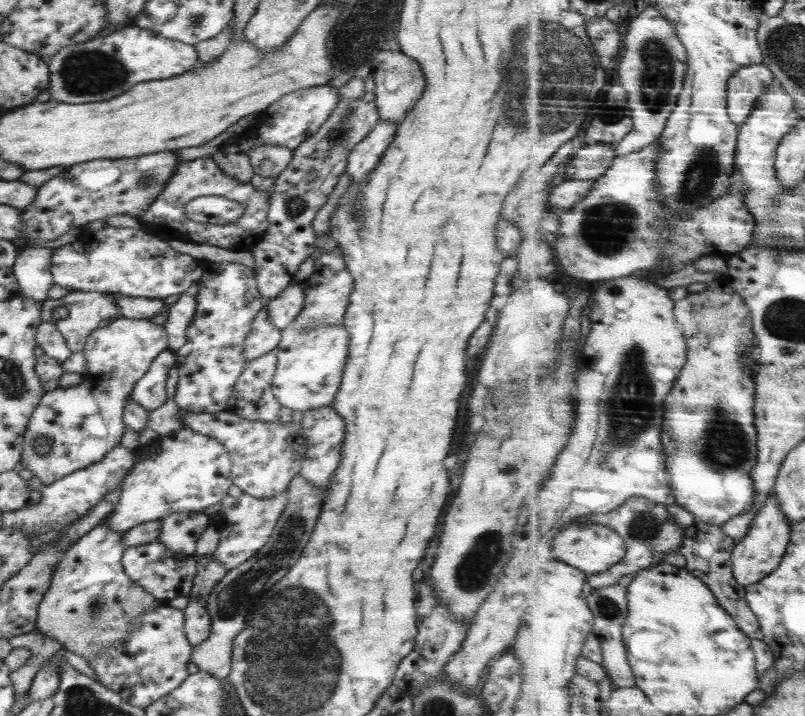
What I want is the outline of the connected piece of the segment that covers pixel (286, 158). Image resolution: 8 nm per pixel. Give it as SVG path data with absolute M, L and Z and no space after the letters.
M249 144L250 164L254 174L268 178L277 177L293 157L293 151L285 146L272 146L271 144Z

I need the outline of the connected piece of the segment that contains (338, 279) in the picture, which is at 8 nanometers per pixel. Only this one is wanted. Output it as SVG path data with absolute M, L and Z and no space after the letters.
M341 252L324 253L314 261L314 273L304 285L305 303L295 318L297 326L312 328L317 324L340 324L349 305L349 294L354 288L354 279L348 273L348 267Z

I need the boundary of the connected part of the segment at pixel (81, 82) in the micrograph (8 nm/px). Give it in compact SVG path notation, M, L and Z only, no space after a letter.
M128 23L125 26L111 29L89 41L61 48L50 58L49 87L50 96L58 102L84 104L110 100L124 94L131 86L139 82L172 78L195 68L199 61L195 45L167 39L162 36Z

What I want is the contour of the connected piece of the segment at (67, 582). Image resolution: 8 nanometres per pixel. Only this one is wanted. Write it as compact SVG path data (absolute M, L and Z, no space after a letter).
M106 521L94 526L80 540L69 546L64 558L56 566L50 588L44 593L37 612L36 630L63 644L63 648L82 656L88 662L99 657L114 643L121 643L133 629L133 620L155 604L167 604L154 598L124 572L121 560L125 545L121 536Z

